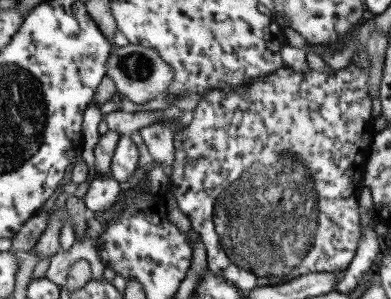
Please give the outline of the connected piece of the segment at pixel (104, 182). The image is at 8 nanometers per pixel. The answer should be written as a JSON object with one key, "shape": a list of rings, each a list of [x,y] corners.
{"shape":[[[96,173],[88,189],[83,200],[88,212],[93,214],[106,212],[115,205],[121,193],[121,184],[114,179],[111,173],[108,175]]]}

